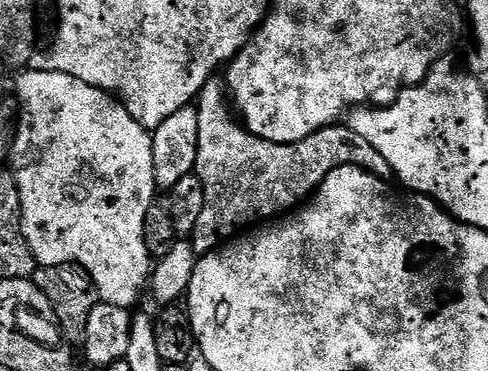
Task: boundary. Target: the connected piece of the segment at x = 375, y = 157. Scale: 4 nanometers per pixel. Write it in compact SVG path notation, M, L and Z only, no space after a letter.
M212 77L199 90L197 110L199 132L193 173L205 189L205 209L201 209L197 229L189 237L196 256L217 251L248 229L270 224L294 212L314 196L325 177L338 167L353 165L372 171L381 179L392 178L389 161L365 137L353 133L346 125L326 127L296 143L270 143L251 135L237 122L222 78Z

